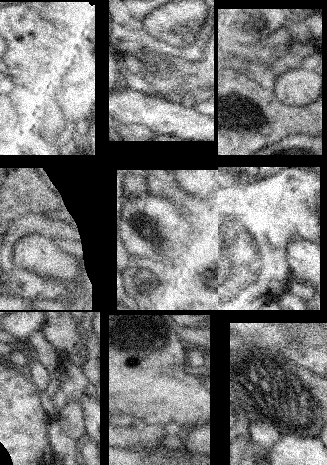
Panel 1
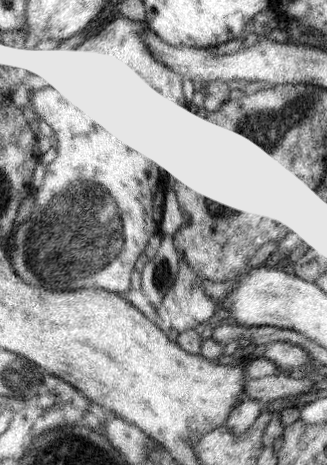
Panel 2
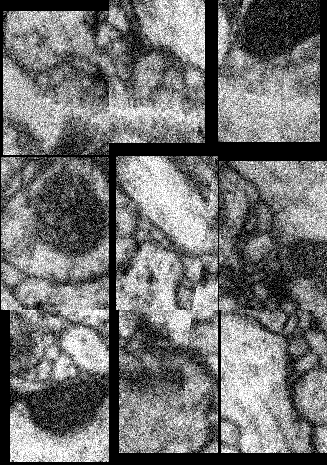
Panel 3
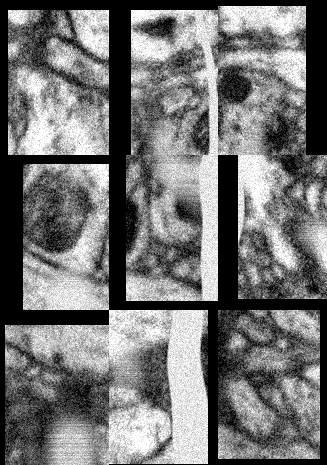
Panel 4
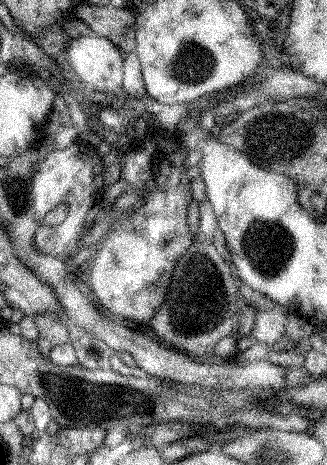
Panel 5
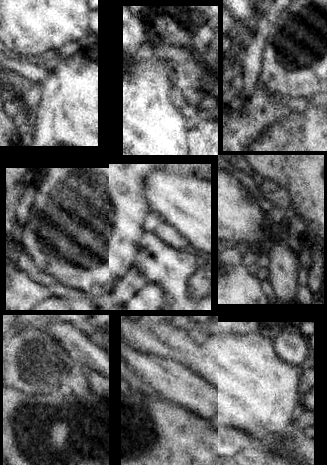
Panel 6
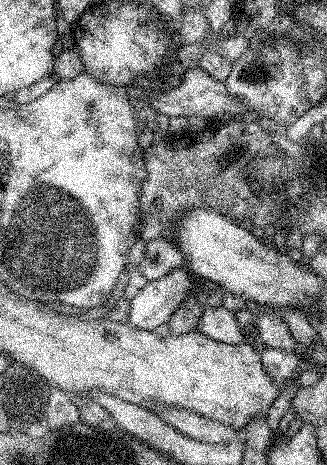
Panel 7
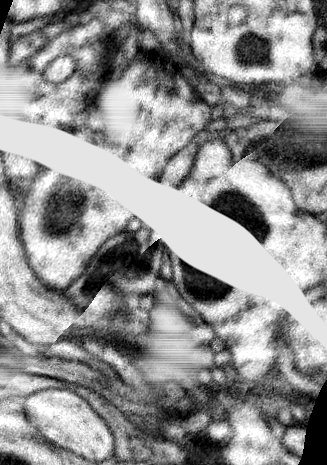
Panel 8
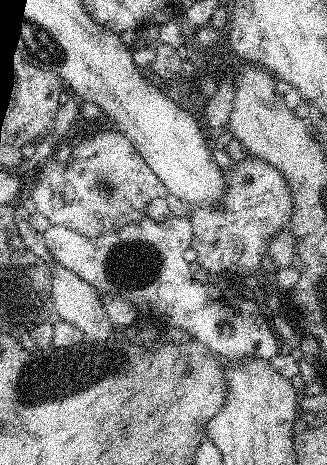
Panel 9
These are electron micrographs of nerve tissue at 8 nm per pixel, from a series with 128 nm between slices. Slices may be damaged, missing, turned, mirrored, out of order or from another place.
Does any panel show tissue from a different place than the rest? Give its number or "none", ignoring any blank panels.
1

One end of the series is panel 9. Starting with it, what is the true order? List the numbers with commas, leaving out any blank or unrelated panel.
9, 3, 6, 7, 2, 4, 8, 5

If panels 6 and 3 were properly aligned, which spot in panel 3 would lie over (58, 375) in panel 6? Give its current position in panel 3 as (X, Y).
(31, 363)

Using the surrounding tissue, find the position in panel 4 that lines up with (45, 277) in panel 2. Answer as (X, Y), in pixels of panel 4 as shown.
(30, 243)

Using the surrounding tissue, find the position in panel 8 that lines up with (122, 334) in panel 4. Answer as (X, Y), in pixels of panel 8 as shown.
(120, 339)

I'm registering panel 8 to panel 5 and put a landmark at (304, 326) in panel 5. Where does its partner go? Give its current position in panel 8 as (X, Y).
(207, 343)

